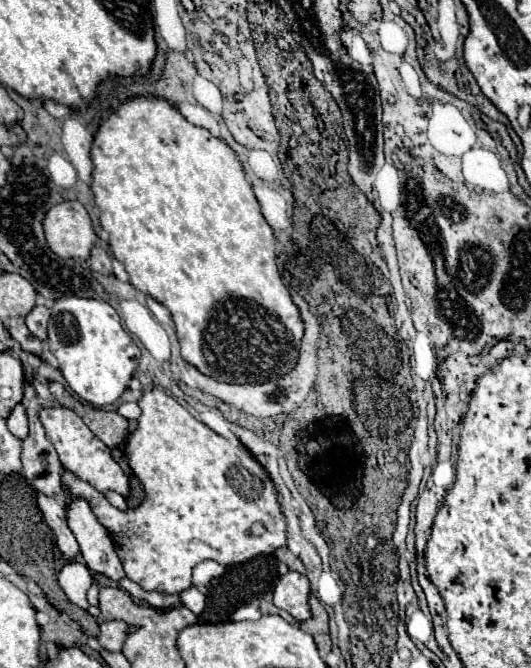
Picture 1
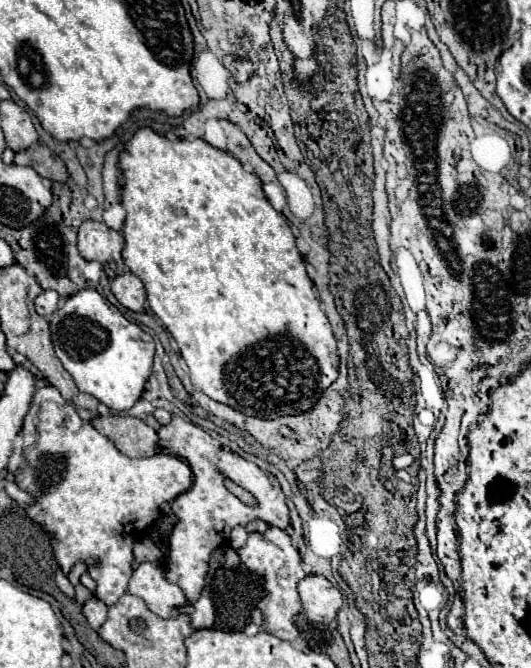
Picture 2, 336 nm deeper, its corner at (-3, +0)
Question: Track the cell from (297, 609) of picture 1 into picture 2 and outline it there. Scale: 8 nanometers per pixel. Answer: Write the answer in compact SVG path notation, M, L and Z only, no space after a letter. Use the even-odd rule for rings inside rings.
M306 576L298 582L302 610L308 620L330 624L342 606L342 594L324 576Z

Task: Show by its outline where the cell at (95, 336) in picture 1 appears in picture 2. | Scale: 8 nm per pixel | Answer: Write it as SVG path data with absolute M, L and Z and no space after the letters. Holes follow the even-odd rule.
M80 290L70 296L62 308L58 308L50 318L50 332L54 342L54 352L60 358L64 370L74 378L80 392L86 392L106 404L112 412L128 410L136 404L136 400L144 392L144 384L152 372L154 360L154 340L148 332L144 332L134 322L126 320L120 310L110 308L96 290Z

